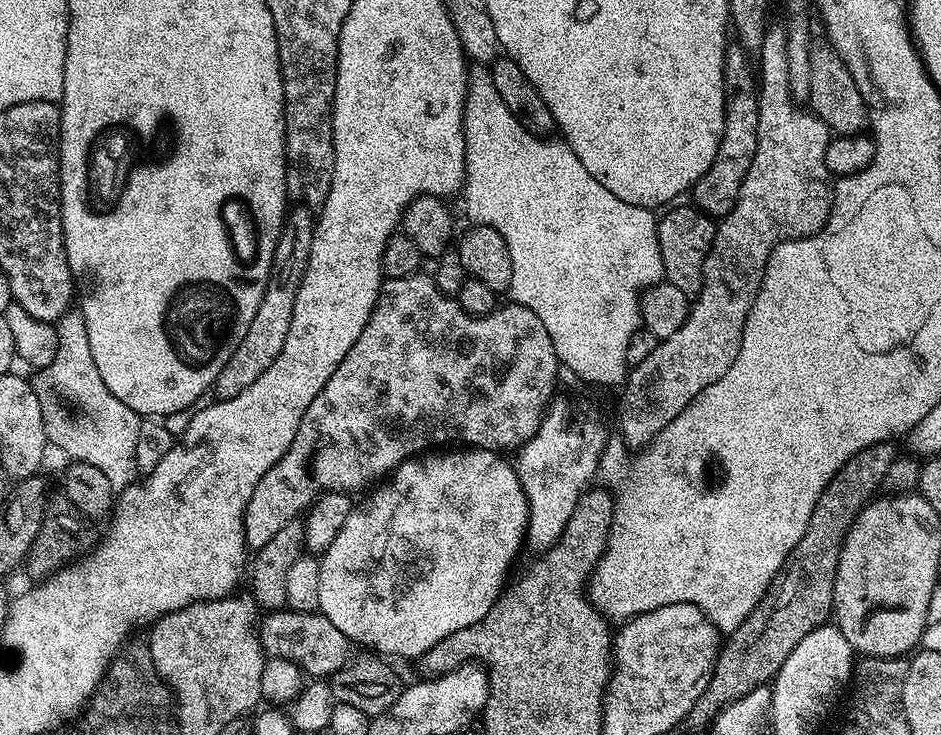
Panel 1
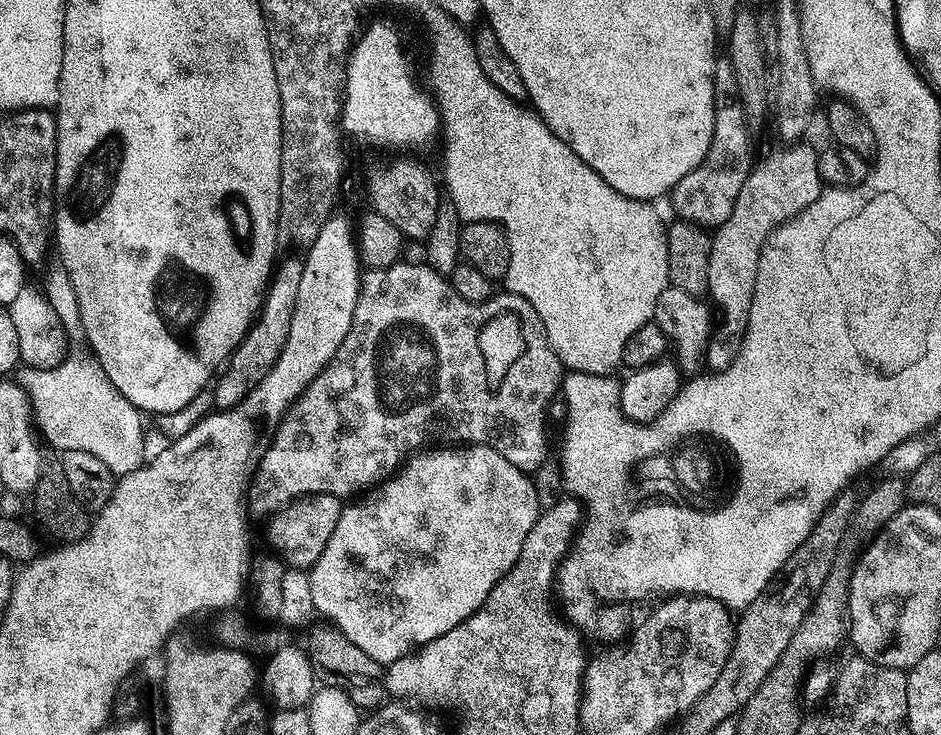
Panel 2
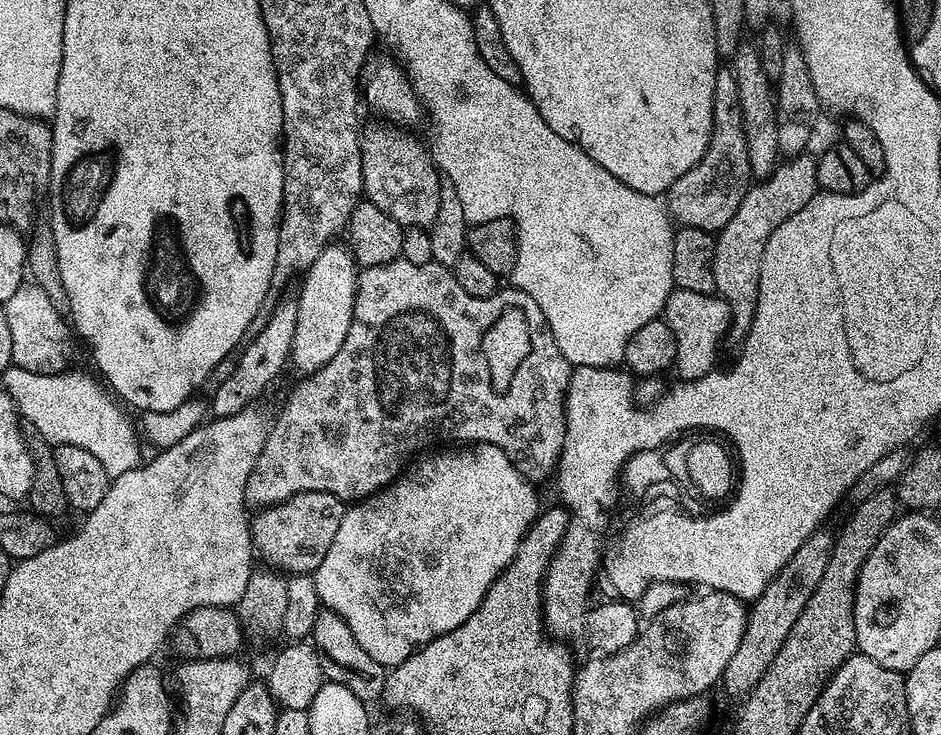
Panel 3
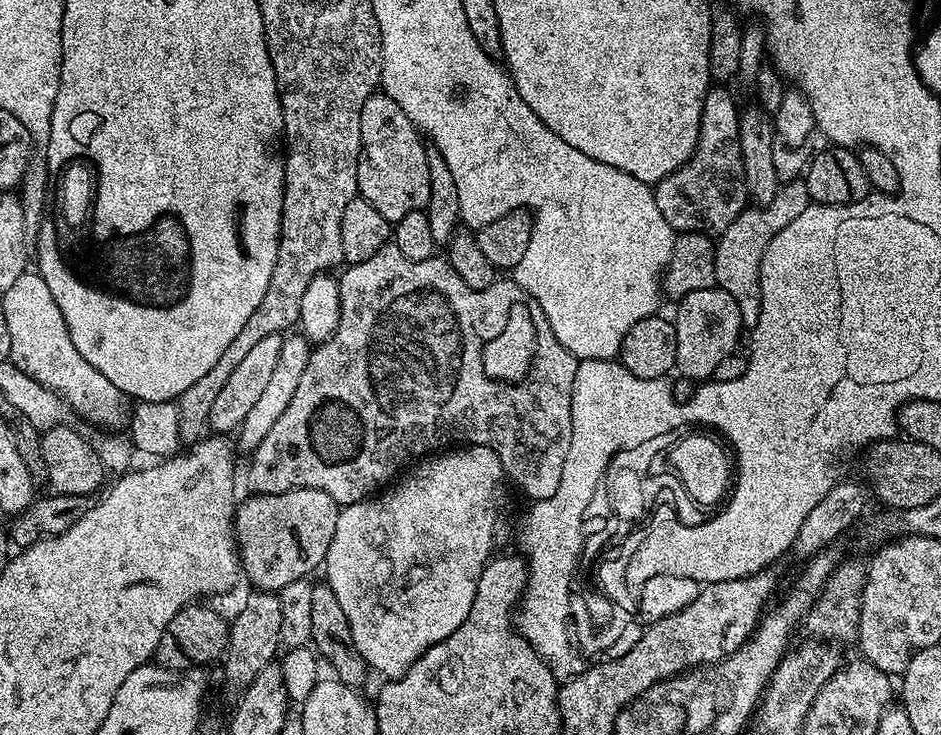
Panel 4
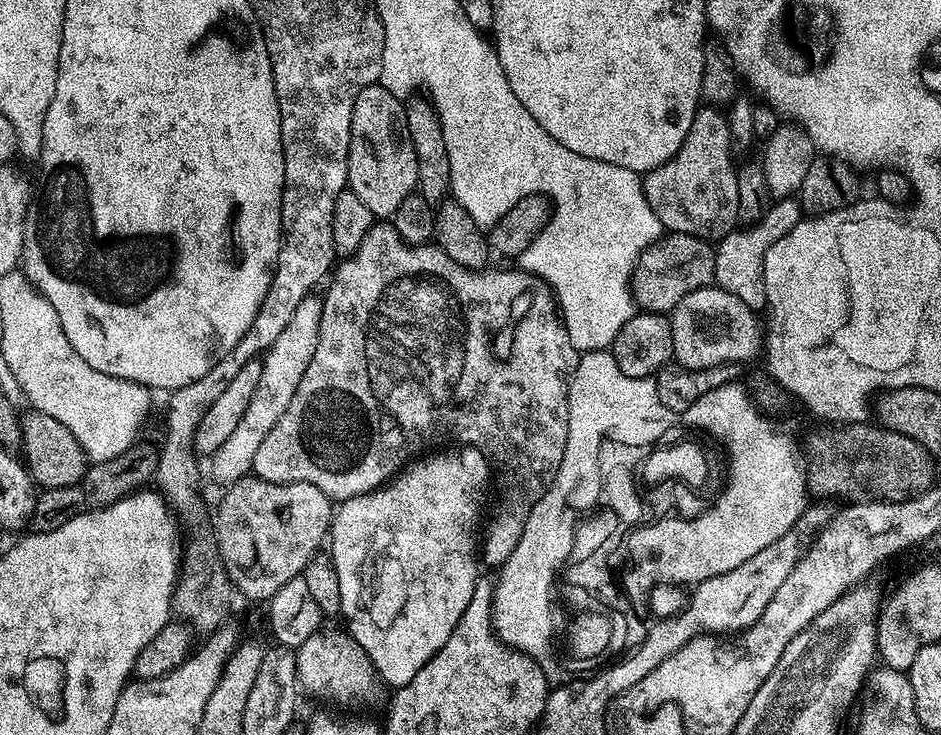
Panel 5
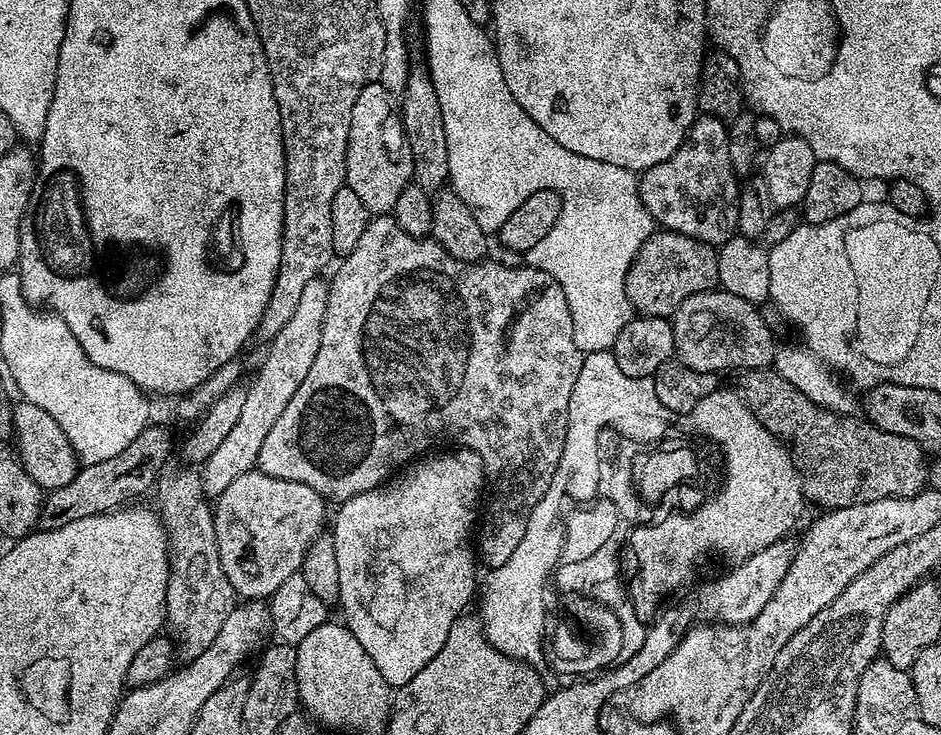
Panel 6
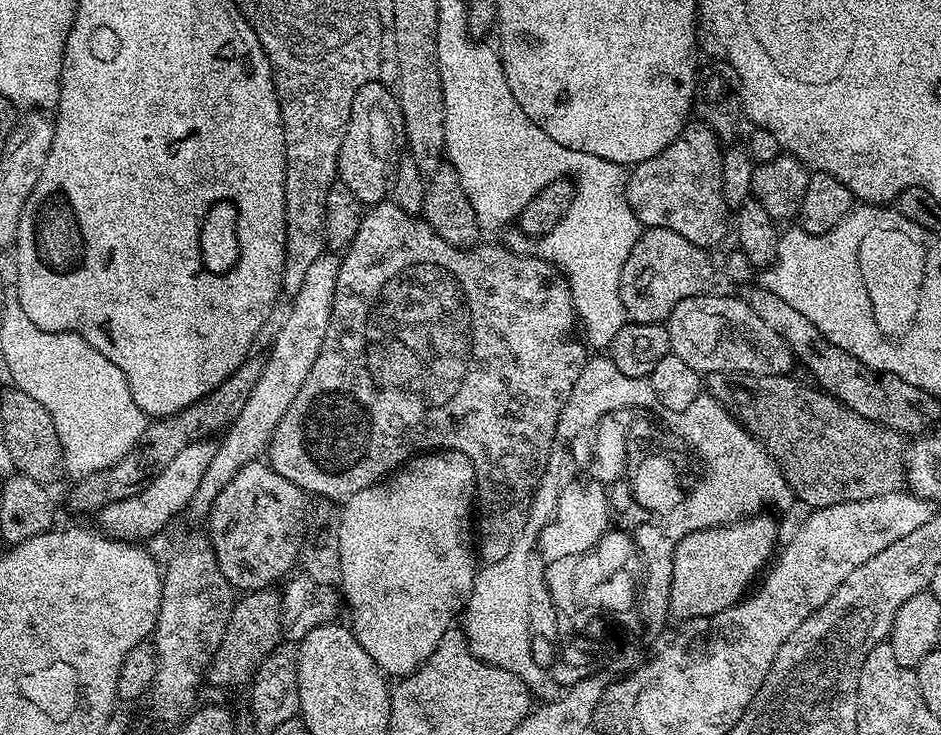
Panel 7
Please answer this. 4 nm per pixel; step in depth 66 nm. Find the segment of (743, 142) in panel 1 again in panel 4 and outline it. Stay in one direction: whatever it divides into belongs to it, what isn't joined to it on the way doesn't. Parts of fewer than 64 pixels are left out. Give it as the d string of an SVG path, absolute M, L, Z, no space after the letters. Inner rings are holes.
M712 86L709 87L706 98L704 99L704 105L702 106L702 118L700 119L700 133L698 134L698 142L696 143L696 149L694 154L682 165L678 170L674 170L674 174L670 174L666 178L662 178L654 186L656 193L656 201L658 202L658 210L662 210L662 218L666 218L666 222L670 222L670 226L677 233L683 234L685 232L697 232L703 236L710 236L718 238L726 230L726 226L730 226L730 222L734 222L734 218L738 218L738 214L744 211L746 205L749 203L748 192L746 188L746 182L743 178L743 164L742 164L742 149L739 145L739 118L741 109L736 108L736 100L727 92L727 87L724 86Z

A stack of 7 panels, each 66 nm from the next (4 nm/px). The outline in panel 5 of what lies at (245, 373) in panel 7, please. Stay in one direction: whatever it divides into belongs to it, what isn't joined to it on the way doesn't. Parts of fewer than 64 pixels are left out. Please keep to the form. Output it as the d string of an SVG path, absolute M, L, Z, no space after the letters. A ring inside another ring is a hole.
M133 446L117 458L101 464L93 463L83 479L74 486L45 488L37 495L34 514L30 521L32 532L49 532L58 530L62 522L70 522L78 514L93 512L95 508L105 508L107 504L118 502L128 493L139 489L147 480L151 481L156 474L154 452L148 448Z

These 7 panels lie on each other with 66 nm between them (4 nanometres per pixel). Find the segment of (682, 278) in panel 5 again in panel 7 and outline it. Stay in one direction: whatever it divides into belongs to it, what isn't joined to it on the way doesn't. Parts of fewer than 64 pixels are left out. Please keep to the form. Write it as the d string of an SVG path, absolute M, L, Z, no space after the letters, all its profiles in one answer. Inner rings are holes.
M644 228L638 242L630 250L630 258L626 258L626 266L622 266L620 297L625 317L634 324L659 324L667 321L678 302L709 295L715 289L712 287L716 284L716 264L708 256L711 256L709 249L694 246L694 242L682 238L682 234L674 234L674 230Z

